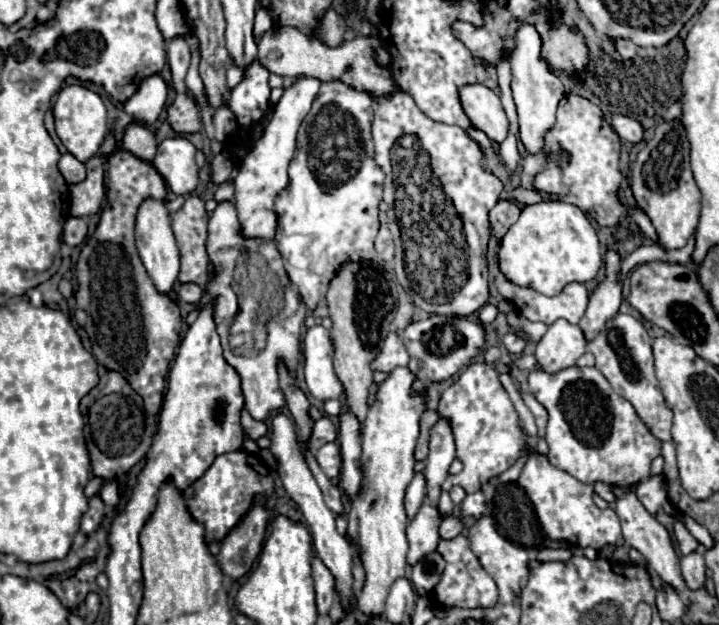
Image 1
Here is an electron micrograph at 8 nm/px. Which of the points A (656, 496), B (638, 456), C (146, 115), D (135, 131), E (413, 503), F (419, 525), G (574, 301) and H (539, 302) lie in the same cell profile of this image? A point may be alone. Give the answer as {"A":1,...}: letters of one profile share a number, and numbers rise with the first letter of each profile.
{"A":1,"B":2,"C":3,"D":4,"E":5,"F":6,"G":7,"H":7}

